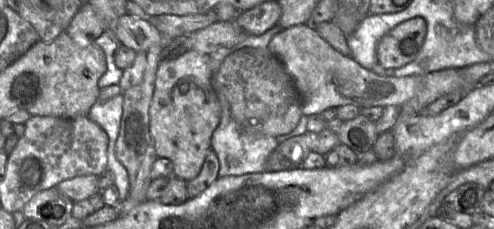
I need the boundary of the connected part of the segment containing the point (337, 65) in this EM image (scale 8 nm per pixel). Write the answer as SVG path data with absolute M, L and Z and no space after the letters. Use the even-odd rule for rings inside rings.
M299 24L275 34L268 45L269 51L283 64L301 97L303 115L320 114L327 108L354 105L360 109L372 106L401 107L418 90L421 76L396 77L393 70L377 74L365 69L352 57L344 56L326 42L311 24Z

